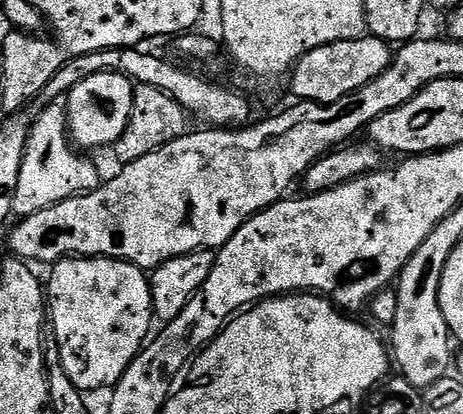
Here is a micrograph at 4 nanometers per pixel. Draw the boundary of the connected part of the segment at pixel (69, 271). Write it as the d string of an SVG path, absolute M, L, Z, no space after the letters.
M87 256L59 260L56 264L52 265L50 272L53 273L50 274L49 280L47 276L47 316L51 321L52 339L56 340L59 346L63 370L67 370L67 378L71 378L71 382L75 382L75 386L82 394L97 392L100 388L105 388L105 390L112 389L113 385L118 384L123 378L127 366L131 366L131 362L136 358L138 352L145 347L151 336L149 327L155 324L153 299L151 298L151 290L149 289L149 276L146 275L142 269L136 268L135 265L129 264L125 260L107 260L104 258L90 258Z

